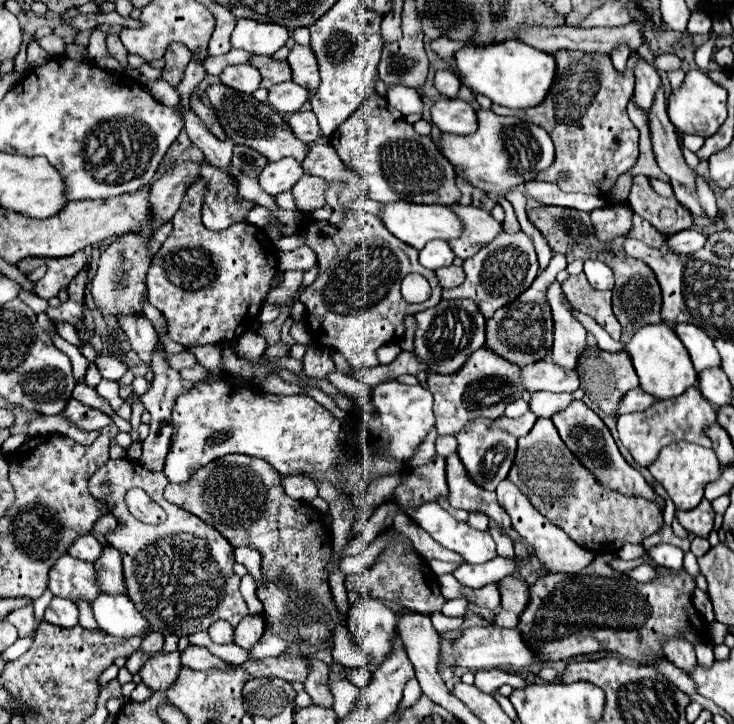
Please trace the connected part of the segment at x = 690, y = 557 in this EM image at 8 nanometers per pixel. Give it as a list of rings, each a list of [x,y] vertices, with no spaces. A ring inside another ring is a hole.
[[[691,551],[685,553],[683,559],[683,566],[685,570],[688,572],[688,574],[690,574],[690,576],[692,576],[693,578],[696,578],[700,573],[697,557],[694,556],[694,554],[692,554]]]

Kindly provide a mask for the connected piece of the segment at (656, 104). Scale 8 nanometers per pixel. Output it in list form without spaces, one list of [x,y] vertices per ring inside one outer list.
[[[664,84],[660,86],[660,92],[656,92],[656,100],[652,102],[652,116],[648,116],[648,126],[650,126],[652,150],[654,150],[656,162],[658,162],[660,170],[670,178],[678,202],[684,204],[692,214],[704,214],[700,204],[698,204],[698,194],[696,194],[696,186],[694,186],[694,174],[696,172],[692,168],[688,168],[688,164],[684,162],[682,146],[678,142],[678,136],[676,136],[676,128],[670,124],[670,120],[666,116],[666,88],[664,88]]]

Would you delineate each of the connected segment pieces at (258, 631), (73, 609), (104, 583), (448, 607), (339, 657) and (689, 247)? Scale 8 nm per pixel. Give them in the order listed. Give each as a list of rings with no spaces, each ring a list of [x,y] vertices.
[[[246,616],[234,628],[234,642],[240,648],[250,650],[260,640],[262,634],[264,634],[264,620],[262,620],[262,616]]]
[[[54,596],[46,608],[44,620],[62,628],[72,628],[78,624],[78,606],[72,600]]]
[[[104,546],[104,552],[98,562],[94,562],[94,568],[98,572],[100,588],[108,594],[126,594],[128,588],[124,584],[122,576],[122,556],[116,548]]]
[[[458,598],[456,600],[448,600],[444,604],[444,608],[442,608],[442,614],[444,616],[464,616],[466,606],[468,606],[466,600],[458,600]]]
[[[346,624],[338,626],[334,632],[334,644],[332,644],[332,656],[334,662],[348,666],[348,668],[364,668],[368,662],[372,662],[362,650],[350,642],[350,632],[346,632]]]
[[[690,228],[690,230],[668,236],[668,248],[674,254],[692,254],[692,252],[700,250],[704,246],[704,242],[706,242],[706,234],[700,232],[698,228]]]

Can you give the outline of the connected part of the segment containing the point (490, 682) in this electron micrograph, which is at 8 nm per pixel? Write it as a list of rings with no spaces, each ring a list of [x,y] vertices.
[[[480,670],[476,672],[476,682],[474,682],[482,692],[494,692],[498,690],[502,684],[510,684],[512,688],[524,688],[526,682],[514,674],[514,672],[504,672],[504,670]]]

